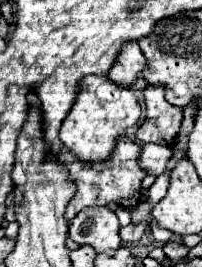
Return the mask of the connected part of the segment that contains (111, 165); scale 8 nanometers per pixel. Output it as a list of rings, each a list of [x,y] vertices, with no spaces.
[[[127,136],[117,140],[115,152],[111,154],[109,160],[105,160],[103,164],[95,164],[95,166],[81,164],[67,148],[63,148],[59,152],[57,160],[61,164],[65,164],[65,168],[69,170],[71,182],[75,182],[75,186],[77,186],[75,196],[67,204],[65,218],[71,220],[71,218],[75,218],[75,212],[81,212],[87,206],[105,206],[109,202],[117,202],[123,208],[135,208],[141,202],[141,196],[143,196],[141,180],[147,176],[147,172],[139,166],[139,156],[141,156],[141,146],[131,142]]]

